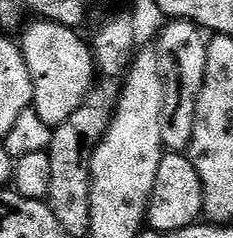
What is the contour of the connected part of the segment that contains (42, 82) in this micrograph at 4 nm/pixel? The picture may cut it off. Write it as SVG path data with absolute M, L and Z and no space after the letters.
M47 20L35 21L23 27L24 39L19 39L18 45L24 52L34 84L31 109L36 110L48 126L55 128L70 120L88 99L98 78L98 67L91 45L85 39L83 42L73 27Z

